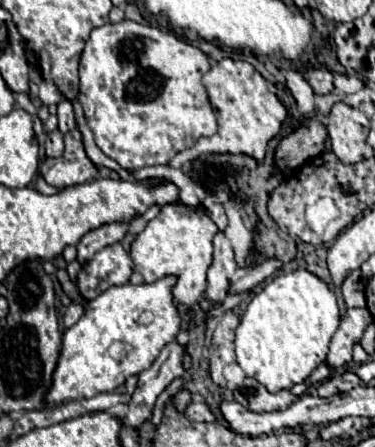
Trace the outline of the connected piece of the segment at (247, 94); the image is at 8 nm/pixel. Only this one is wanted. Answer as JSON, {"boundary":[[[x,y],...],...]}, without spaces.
{"boundary":[[[221,59],[211,65],[211,69],[203,75],[203,85],[209,93],[211,107],[215,111],[219,129],[211,137],[201,137],[193,147],[179,151],[169,165],[181,167],[185,161],[193,161],[199,157],[199,153],[245,153],[253,155],[255,159],[265,157],[265,149],[271,137],[275,137],[281,129],[281,123],[287,117],[285,107],[275,97],[275,93],[269,91],[267,81],[261,77],[259,71],[255,71],[253,65],[247,61],[233,61],[233,59]]]}

